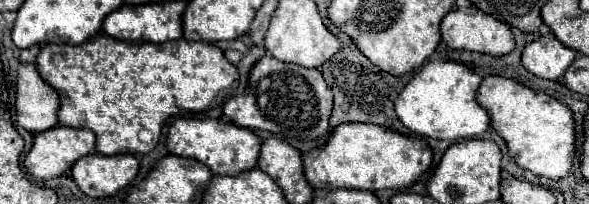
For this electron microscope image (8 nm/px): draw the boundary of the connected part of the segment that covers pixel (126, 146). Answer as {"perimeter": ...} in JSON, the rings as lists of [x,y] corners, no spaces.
{"perimeter":[[[96,33],[88,43],[56,45],[48,43],[40,49],[36,67],[40,77],[60,95],[58,123],[68,127],[84,127],[96,135],[96,151],[102,155],[130,153],[146,155],[160,139],[166,119],[182,111],[206,111],[212,99],[238,81],[238,69],[224,57],[224,53],[204,41],[166,41],[166,43],[126,43],[112,39],[106,33]]]}

